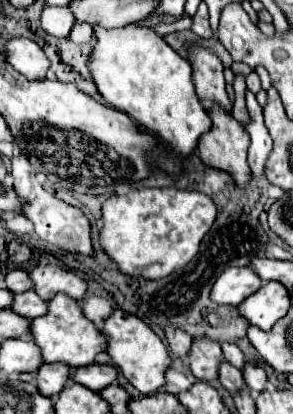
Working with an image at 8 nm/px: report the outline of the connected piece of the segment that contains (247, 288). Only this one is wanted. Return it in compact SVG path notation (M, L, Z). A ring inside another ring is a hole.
M229 267L215 281L211 299L221 305L239 305L261 289L261 285L261 277L251 267Z

